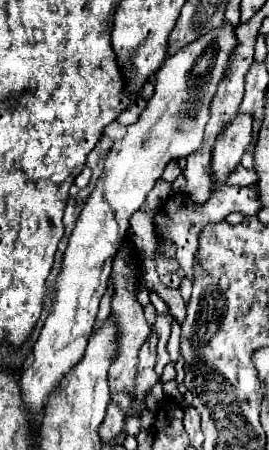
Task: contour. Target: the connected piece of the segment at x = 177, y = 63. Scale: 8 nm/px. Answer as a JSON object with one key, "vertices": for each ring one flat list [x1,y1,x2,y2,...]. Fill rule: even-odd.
{"vertices":[[222,24,174,56,166,58,154,74,156,90,146,102,138,122,126,126,126,136,112,144,110,154,106,156,104,172,100,174,96,188,72,232,64,256,64,268,56,284,52,312,34,344,34,364,22,372,22,396,34,416,44,412,48,396,86,350,86,342,98,314,98,304,106,292,108,276,112,272,112,260,130,228,130,216,144,204,148,192,154,188,168,162,186,158,202,146,210,98,214,98,218,82,228,68,234,44,234,28,230,24]]}

